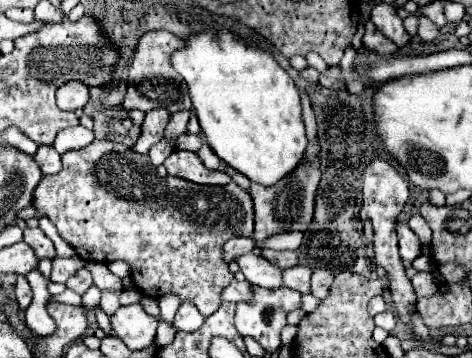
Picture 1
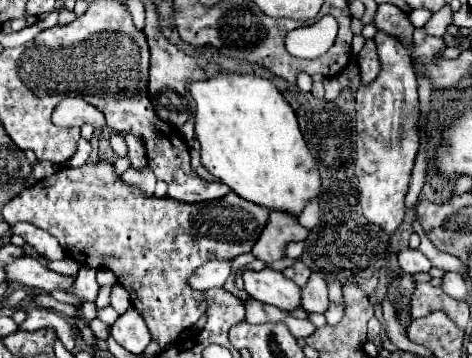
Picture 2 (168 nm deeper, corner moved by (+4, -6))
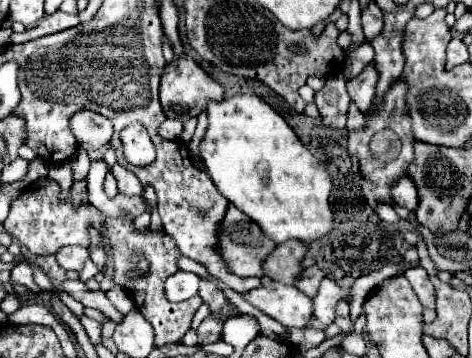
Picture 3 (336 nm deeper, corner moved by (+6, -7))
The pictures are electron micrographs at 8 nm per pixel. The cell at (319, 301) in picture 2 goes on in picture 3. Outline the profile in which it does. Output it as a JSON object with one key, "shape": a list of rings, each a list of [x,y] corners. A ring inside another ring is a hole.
{"shape":[[[324,279],[320,285],[318,295],[312,299],[314,301],[314,317],[322,323],[322,325],[330,325],[334,323],[336,317],[336,303],[346,299],[350,301],[350,287],[340,287],[336,285],[332,279]]]}

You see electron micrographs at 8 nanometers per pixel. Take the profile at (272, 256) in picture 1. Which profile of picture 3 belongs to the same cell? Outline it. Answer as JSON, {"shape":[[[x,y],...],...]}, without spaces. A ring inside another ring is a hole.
{"shape":[[[314,265],[314,267],[310,267],[310,269],[306,269],[304,273],[302,273],[302,277],[298,279],[298,283],[296,283],[296,287],[302,291],[302,293],[306,293],[308,297],[314,297],[316,293],[318,293],[318,287],[320,287],[320,281],[324,279],[324,271],[318,267],[318,265]]]}

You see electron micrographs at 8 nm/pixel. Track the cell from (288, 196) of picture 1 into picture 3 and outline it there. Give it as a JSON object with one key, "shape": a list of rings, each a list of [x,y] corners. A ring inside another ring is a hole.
{"shape":[[[286,241],[278,245],[272,255],[264,261],[264,271],[270,279],[282,285],[294,285],[302,275],[302,259],[306,255],[306,245],[302,241]]]}

